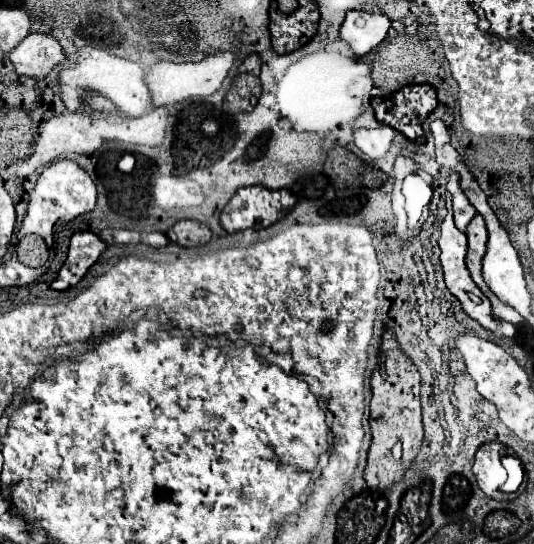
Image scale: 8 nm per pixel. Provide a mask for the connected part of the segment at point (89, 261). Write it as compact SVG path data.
M75 232L71 236L67 260L61 266L57 278L51 282L51 288L53 290L67 290L67 288L75 286L85 276L89 266L93 266L97 262L97 258L101 256L101 252L105 248L107 248L107 244L97 234Z

